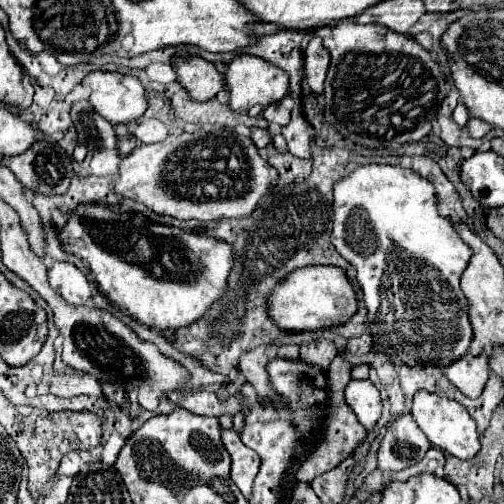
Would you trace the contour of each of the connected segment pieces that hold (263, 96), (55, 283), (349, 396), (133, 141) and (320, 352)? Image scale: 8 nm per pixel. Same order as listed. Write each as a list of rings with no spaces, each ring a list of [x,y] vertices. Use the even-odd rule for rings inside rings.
[[[253,54],[235,56],[227,64],[227,68],[223,72],[223,78],[225,78],[225,90],[229,92],[229,106],[233,110],[237,110],[237,112],[249,110],[255,104],[261,104],[263,108],[267,108],[271,102],[279,102],[289,92],[289,78],[287,78],[287,74],[283,70],[271,66],[263,58],[253,56]]]
[[[55,262],[49,268],[49,284],[69,304],[85,306],[91,300],[91,286],[85,274],[69,262]]]
[[[351,380],[345,388],[345,400],[351,406],[351,410],[357,414],[359,422],[371,430],[381,414],[381,400],[379,390],[371,386],[369,380]]]
[[[133,134],[121,136],[121,138],[119,138],[119,152],[121,152],[121,156],[129,156],[131,150],[135,150],[139,144],[141,144],[141,142],[139,142]]]
[[[315,340],[311,344],[301,344],[299,348],[301,348],[301,360],[321,370],[327,370],[337,354],[337,348],[329,340]]]

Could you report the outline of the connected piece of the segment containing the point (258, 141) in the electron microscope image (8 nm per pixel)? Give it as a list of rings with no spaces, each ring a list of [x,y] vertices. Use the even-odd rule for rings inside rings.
[[[253,128],[253,130],[251,130],[251,140],[255,142],[257,148],[265,148],[267,144],[273,142],[273,132],[271,132],[269,128],[265,128],[265,130],[261,130],[261,128]]]

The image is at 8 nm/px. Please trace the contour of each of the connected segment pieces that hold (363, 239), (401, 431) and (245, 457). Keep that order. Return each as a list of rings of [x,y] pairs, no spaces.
[[[367,164],[339,180],[333,192],[335,226],[331,230],[331,244],[357,268],[375,348],[389,360],[407,366],[447,366],[463,356],[469,350],[471,324],[467,318],[467,298],[459,290],[459,278],[471,258],[471,250],[455,234],[451,220],[437,212],[433,186],[417,172],[401,166]]]
[[[403,414],[387,428],[381,440],[377,452],[377,468],[383,472],[403,470],[417,464],[429,448],[431,444],[415,424],[411,414]]]
[[[221,430],[221,440],[231,456],[231,480],[245,498],[251,498],[253,480],[259,472],[259,456],[241,442],[235,430]]]

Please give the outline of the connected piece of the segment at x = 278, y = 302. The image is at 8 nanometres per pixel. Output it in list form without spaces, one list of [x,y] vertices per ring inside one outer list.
[[[305,266],[291,272],[269,296],[269,316],[273,322],[289,332],[329,330],[345,324],[357,312],[357,296],[345,270],[335,266]]]

